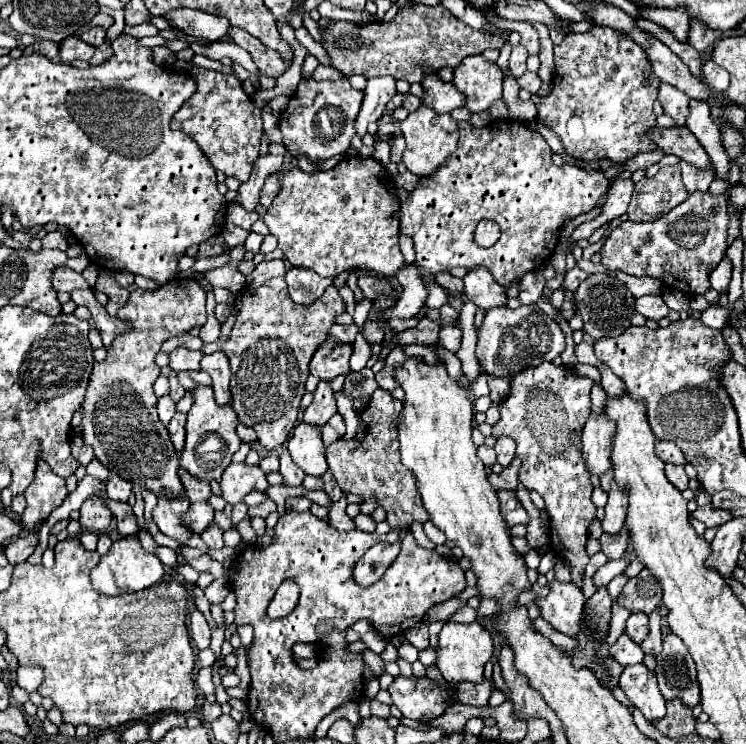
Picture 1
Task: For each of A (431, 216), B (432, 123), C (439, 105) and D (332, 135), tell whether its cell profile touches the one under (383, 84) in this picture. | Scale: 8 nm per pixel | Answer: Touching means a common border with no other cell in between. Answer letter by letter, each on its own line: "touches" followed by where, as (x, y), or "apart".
A: apart
B: apart
C: apart
D: touches (358, 112)

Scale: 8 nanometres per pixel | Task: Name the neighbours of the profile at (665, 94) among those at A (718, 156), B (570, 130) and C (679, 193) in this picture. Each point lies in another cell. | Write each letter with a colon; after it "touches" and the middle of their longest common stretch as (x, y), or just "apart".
A: touches (688, 113)
B: touches (657, 91)
C: apart

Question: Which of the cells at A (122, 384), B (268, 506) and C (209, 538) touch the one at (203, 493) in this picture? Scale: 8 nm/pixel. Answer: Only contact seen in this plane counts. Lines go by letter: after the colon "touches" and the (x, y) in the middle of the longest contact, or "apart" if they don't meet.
A: touches (180, 481)
B: apart
C: apart

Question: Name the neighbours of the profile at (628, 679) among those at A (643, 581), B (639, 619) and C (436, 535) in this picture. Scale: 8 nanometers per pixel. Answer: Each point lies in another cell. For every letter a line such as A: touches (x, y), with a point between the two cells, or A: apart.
A: apart
B: apart
C: apart

